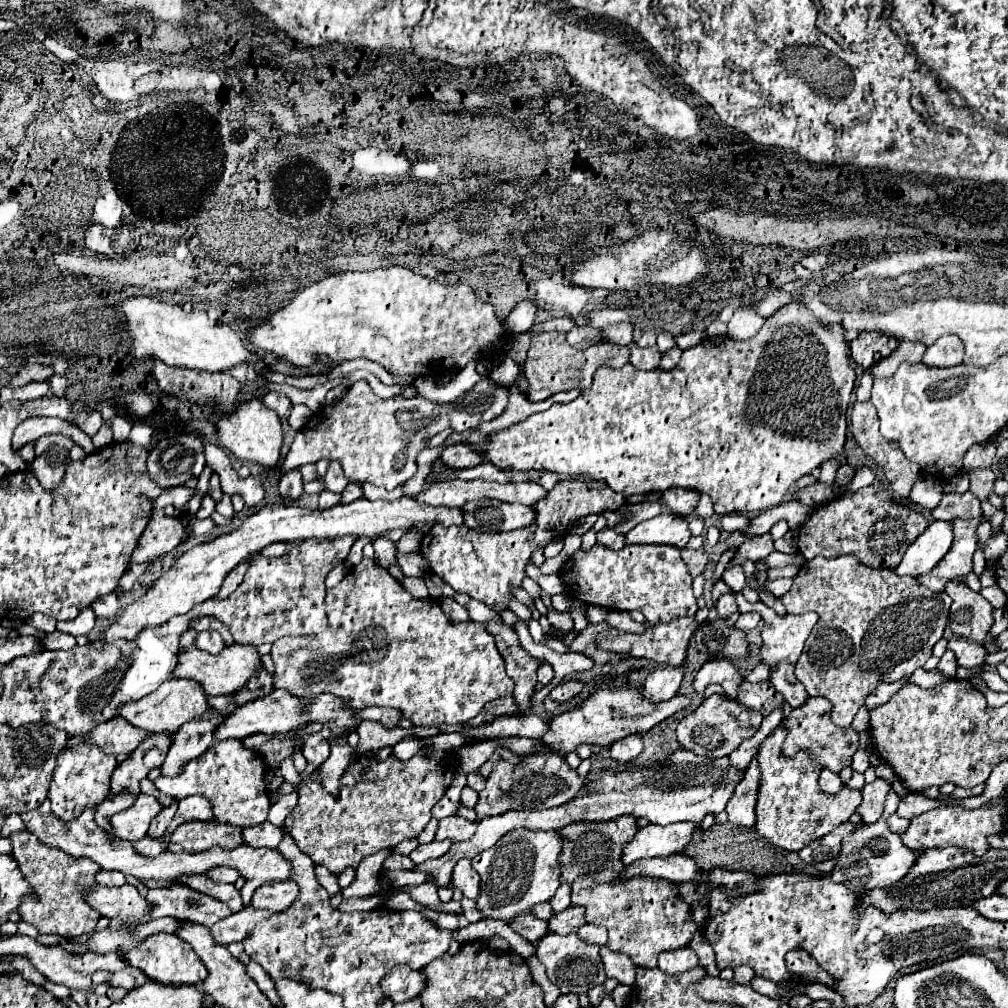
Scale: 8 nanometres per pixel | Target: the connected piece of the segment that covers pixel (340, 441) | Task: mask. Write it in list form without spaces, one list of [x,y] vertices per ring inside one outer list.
[[[485,378],[475,384],[455,406],[437,406],[421,396],[411,400],[405,396],[383,400],[373,394],[365,380],[359,380],[337,404],[325,404],[319,408],[309,424],[299,430],[289,454],[285,456],[285,466],[287,462],[289,466],[299,466],[317,462],[321,458],[329,462],[335,460],[341,464],[351,482],[363,480],[383,486],[385,490],[395,490],[415,476],[417,454],[435,434],[447,426],[451,426],[455,432],[465,432],[501,416],[507,406],[507,394],[507,388],[495,386],[489,378]]]

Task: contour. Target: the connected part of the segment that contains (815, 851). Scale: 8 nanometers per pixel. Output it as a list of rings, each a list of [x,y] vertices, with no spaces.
[[[843,822],[839,824],[831,834],[823,836],[823,838],[817,838],[815,842],[811,842],[809,846],[805,846],[799,856],[803,858],[803,862],[815,866],[821,874],[829,874],[833,868],[835,868],[835,862],[837,862],[837,854],[841,850],[841,842],[843,838],[851,836],[855,830],[867,826],[865,822],[859,822],[859,824],[851,824],[851,822]]]

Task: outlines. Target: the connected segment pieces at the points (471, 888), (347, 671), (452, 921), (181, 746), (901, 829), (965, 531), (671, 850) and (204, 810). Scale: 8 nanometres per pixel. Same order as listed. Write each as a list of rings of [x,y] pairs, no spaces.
[[[461,860],[455,870],[453,870],[453,878],[451,878],[453,886],[459,888],[463,892],[465,898],[475,900],[479,894],[479,874],[471,868],[471,860]]]
[[[363,558],[357,566],[349,568],[349,572],[345,574],[345,578],[335,586],[329,588],[325,594],[325,604],[327,604],[327,616],[329,616],[329,628],[321,634],[315,636],[287,636],[287,638],[279,638],[273,644],[271,650],[271,658],[275,662],[275,688],[285,688],[291,694],[301,694],[301,698],[315,698],[321,692],[329,692],[341,698],[347,698],[351,702],[351,706],[355,706],[355,710],[361,708],[369,708],[369,706],[389,706],[389,708],[397,708],[403,712],[405,718],[409,718],[415,726],[433,726],[433,724],[461,724],[469,718],[473,718],[475,714],[479,714],[479,710],[497,698],[503,698],[507,694],[513,694],[515,682],[505,674],[505,666],[503,666],[503,658],[495,646],[495,638],[491,632],[487,632],[483,622],[461,622],[455,624],[451,622],[445,612],[439,606],[439,600],[415,600],[411,598],[411,594],[407,594],[401,584],[389,574],[389,570],[381,568],[373,558]]]
[[[421,910],[421,914],[423,916],[427,916],[437,928],[447,928],[447,930],[451,930],[451,928],[459,928],[457,926],[457,918],[455,918],[455,914],[453,912],[433,912],[433,910]]]
[[[215,710],[215,714],[211,714],[211,718],[199,718],[199,722],[187,722],[187,726],[183,726],[183,730],[175,732],[171,736],[171,746],[167,752],[167,758],[161,766],[161,774],[163,776],[179,776],[185,766],[199,758],[199,754],[203,754],[203,750],[207,750],[207,746],[213,744],[213,730],[215,726],[223,720],[223,714],[219,710]]]
[[[897,814],[889,816],[889,818],[887,818],[887,824],[889,824],[889,830],[895,832],[895,834],[899,834],[899,836],[903,836],[903,834],[907,832],[907,828],[909,828],[909,820],[899,818]]]
[[[975,518],[975,520],[953,520],[953,546],[947,554],[947,558],[939,560],[939,566],[935,566],[929,574],[923,574],[917,578],[919,584],[927,586],[933,592],[941,592],[943,586],[959,576],[965,576],[973,568],[973,552],[975,552],[975,528],[977,524],[985,520]]]
[[[677,822],[675,826],[655,826],[649,824],[641,828],[635,838],[625,846],[623,862],[633,864],[641,858],[655,856],[671,856],[683,852],[691,842],[697,824],[693,822]]]
[[[185,798],[185,800],[179,800],[177,814],[173,816],[167,832],[163,834],[161,844],[167,848],[169,838],[171,838],[171,832],[173,832],[179,824],[189,822],[189,820],[195,820],[195,818],[201,821],[213,820],[212,805],[207,802],[207,798]]]

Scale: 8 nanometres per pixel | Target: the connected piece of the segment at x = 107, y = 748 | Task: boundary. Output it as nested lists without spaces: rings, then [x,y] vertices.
[[[113,718],[109,722],[103,722],[95,726],[95,730],[89,732],[89,736],[83,740],[83,744],[97,744],[105,754],[131,754],[145,738],[143,730],[131,726],[125,722],[125,718]]]

